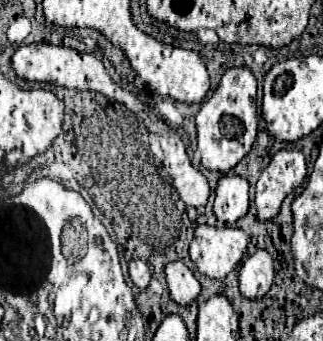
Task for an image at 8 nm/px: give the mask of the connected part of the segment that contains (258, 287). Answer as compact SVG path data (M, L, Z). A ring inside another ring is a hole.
M265 249L255 251L253 255L249 255L243 261L243 265L239 269L241 295L247 299L263 297L271 289L273 277L275 277L273 257Z

